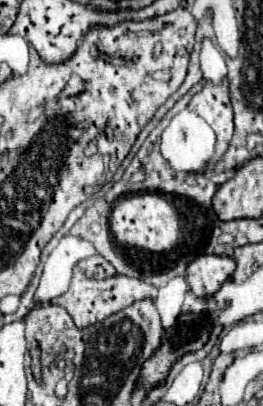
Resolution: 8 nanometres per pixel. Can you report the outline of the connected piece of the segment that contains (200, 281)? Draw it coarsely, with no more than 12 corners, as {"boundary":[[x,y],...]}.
{"boundary":[[199,256],[187,282],[199,298],[213,296],[235,272],[229,256]]}

